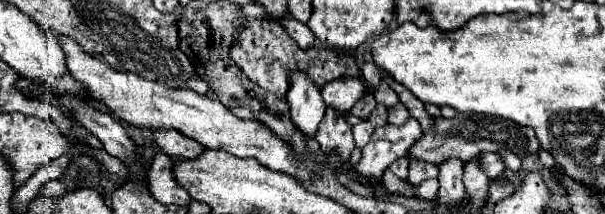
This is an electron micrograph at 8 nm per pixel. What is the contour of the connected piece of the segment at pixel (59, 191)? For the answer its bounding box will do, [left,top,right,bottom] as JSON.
[39,179,67,197]

